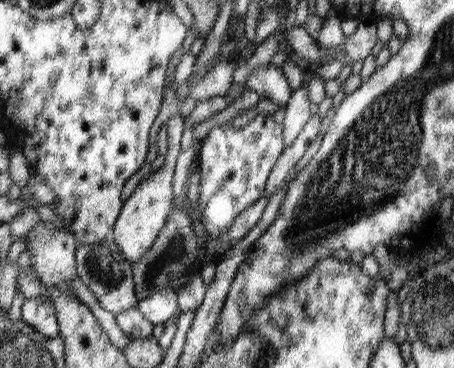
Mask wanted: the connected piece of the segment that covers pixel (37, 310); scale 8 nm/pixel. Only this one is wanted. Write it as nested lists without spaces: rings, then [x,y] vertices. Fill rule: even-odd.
[[[36,296],[36,298],[25,300],[22,304],[21,318],[44,336],[52,338],[59,333],[56,308],[52,306],[52,300],[48,296]]]

